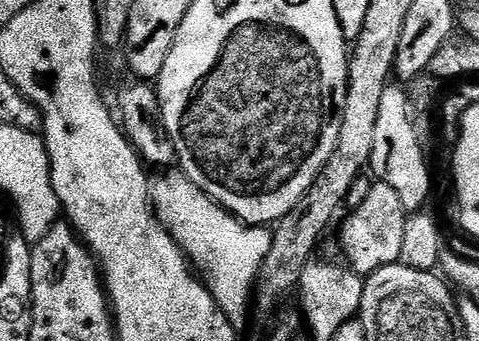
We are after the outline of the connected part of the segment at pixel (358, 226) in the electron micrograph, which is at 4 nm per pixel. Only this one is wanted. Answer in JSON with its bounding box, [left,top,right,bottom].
[342,183,408,277]

